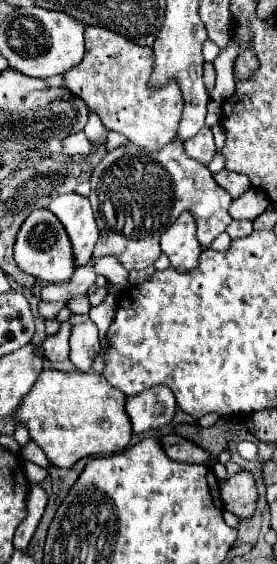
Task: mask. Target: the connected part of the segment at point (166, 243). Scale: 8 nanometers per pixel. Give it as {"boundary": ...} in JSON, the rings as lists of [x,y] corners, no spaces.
{"boundary":[[[187,211],[161,235],[161,251],[177,271],[191,271],[199,261],[203,249],[195,239],[195,221]]]}

